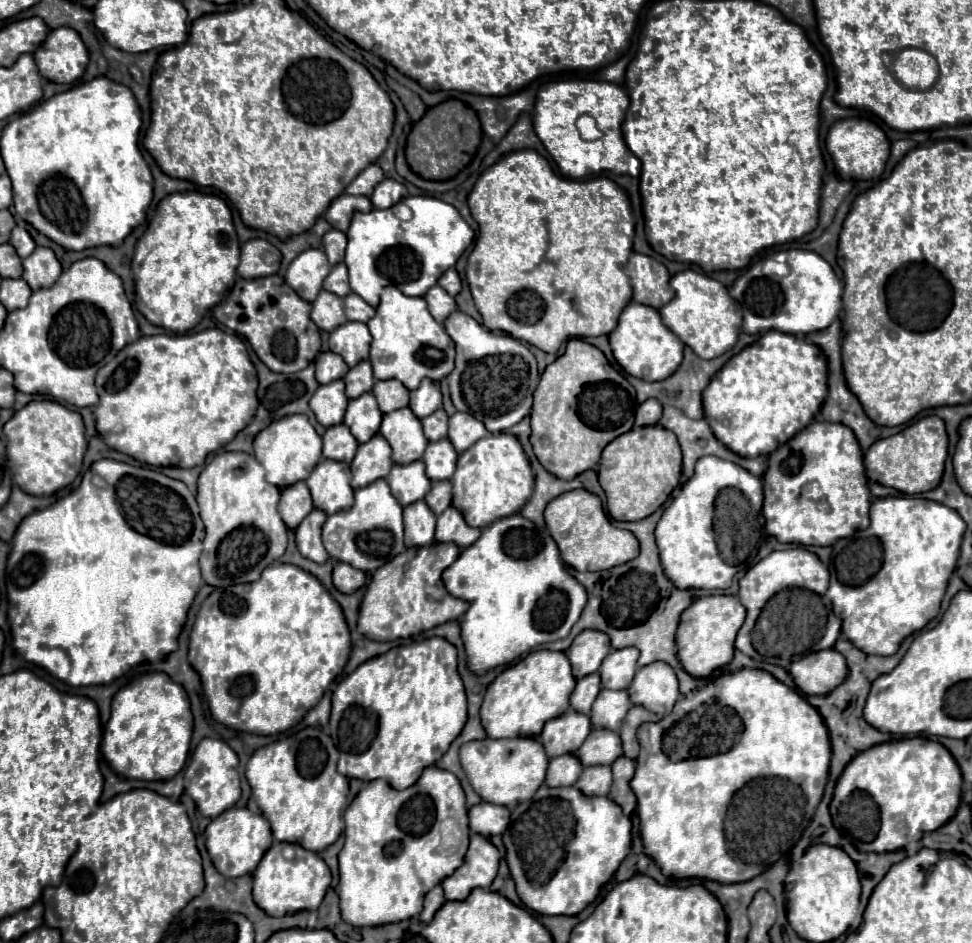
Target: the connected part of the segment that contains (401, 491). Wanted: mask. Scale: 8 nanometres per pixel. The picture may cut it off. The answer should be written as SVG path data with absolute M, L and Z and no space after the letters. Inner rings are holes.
M416 460L410 464L394 464L394 470L390 470L390 474L386 476L386 482L390 484L394 498L402 506L422 500L432 486L430 478L424 472L422 460Z

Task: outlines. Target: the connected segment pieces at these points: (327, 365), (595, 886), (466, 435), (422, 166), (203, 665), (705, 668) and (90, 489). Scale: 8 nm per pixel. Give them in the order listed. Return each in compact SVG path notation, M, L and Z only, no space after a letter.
M320 352L314 364L316 364L316 378L320 384L328 384L332 380L344 378L344 374L348 372L344 358L334 352Z
M542 784L532 800L520 802L512 810L510 826L504 832L506 860L510 874L516 882L516 892L520 900L538 914L548 916L574 916L582 912L600 892L600 888L614 876L620 862L630 850L630 818L622 814L622 808L606 798L584 796L578 788L550 788Z
M456 412L450 416L450 428L448 428L448 440L456 448L458 454L468 450L476 440L488 436L488 430L478 422L474 416L466 412Z
M444 100L428 108L414 124L408 134L406 160L414 174L422 178L450 180L474 158L474 150L478 150L478 118L474 118L474 110L470 110L470 106L462 106L462 102Z
M275 562L256 582L216 588L202 602L190 634L188 662L202 678L212 718L216 714L216 720L232 730L266 736L298 724L342 672L348 654L350 632L340 604L310 572L294 564Z
M702 596L696 598L680 616L680 626L676 632L678 660L682 668L694 676L704 678L716 668L726 666L734 656L734 638L744 622L746 610L736 596Z
M108 458L94 462L90 466L90 470L84 472L82 482L76 489L67 496L58 499L58 502L54 502L52 506L48 506L44 510L36 510L30 516L26 516L22 520L22 526L18 526L18 530L16 530L6 566L7 574L14 571L14 580L16 580L16 584L12 584L8 588L8 598L10 598L8 620L12 624L12 640L14 640L16 652L24 660L46 668L52 676L64 680L70 686L108 684L108 682L120 678L126 670L130 670L132 666L136 666L140 662L150 662L150 660L158 660L158 658L168 656L170 652L174 652L178 648L178 634L186 622L186 614L190 610L190 604L202 586L202 576L200 576L200 568L198 568L198 558L202 552L202 540L204 540L204 526L202 526L200 516L198 516L198 504L196 504L196 498L190 494L190 490L186 488L184 482L172 480L172 478L160 474L155 469L130 466L130 464L108 460Z

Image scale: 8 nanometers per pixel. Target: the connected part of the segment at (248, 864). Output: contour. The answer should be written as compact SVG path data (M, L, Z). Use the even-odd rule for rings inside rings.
M228 808L218 818L214 818L206 828L206 848L212 858L212 864L220 874L228 878L250 874L264 852L272 846L270 824L262 814L254 814L248 808Z

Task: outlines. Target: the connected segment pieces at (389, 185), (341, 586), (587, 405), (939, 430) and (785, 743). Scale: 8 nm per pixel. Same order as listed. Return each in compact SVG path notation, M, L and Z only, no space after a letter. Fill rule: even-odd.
M386 178L374 188L374 194L370 200L372 200L374 208L392 208L394 204L398 204L406 196L408 196L408 190L404 184Z
M336 562L334 564L332 578L334 578L334 586L342 594L352 594L366 584L366 574L362 570L354 570L354 566L350 566L346 562Z
M572 338L566 352L546 366L532 406L534 454L550 474L572 480L598 464L602 448L634 426L636 392L630 382L610 366L606 356L592 344Z
M924 416L918 422L906 426L902 432L874 442L874 446L870 446L864 454L864 466L870 480L892 486L904 494L920 494L940 484L946 456L948 434L944 420L938 416Z
M758 668L720 674L708 686L681 697L665 719L642 724L637 730L637 738L640 752L630 782L638 798L635 812L640 818L644 852L654 858L666 876L708 878L722 884L734 884L762 874L774 864L776 836L780 854L788 854L798 842L814 816L828 780L830 736L822 716L796 690ZM691 711L700 716L700 756L704 758L672 762L662 750L664 734Z

